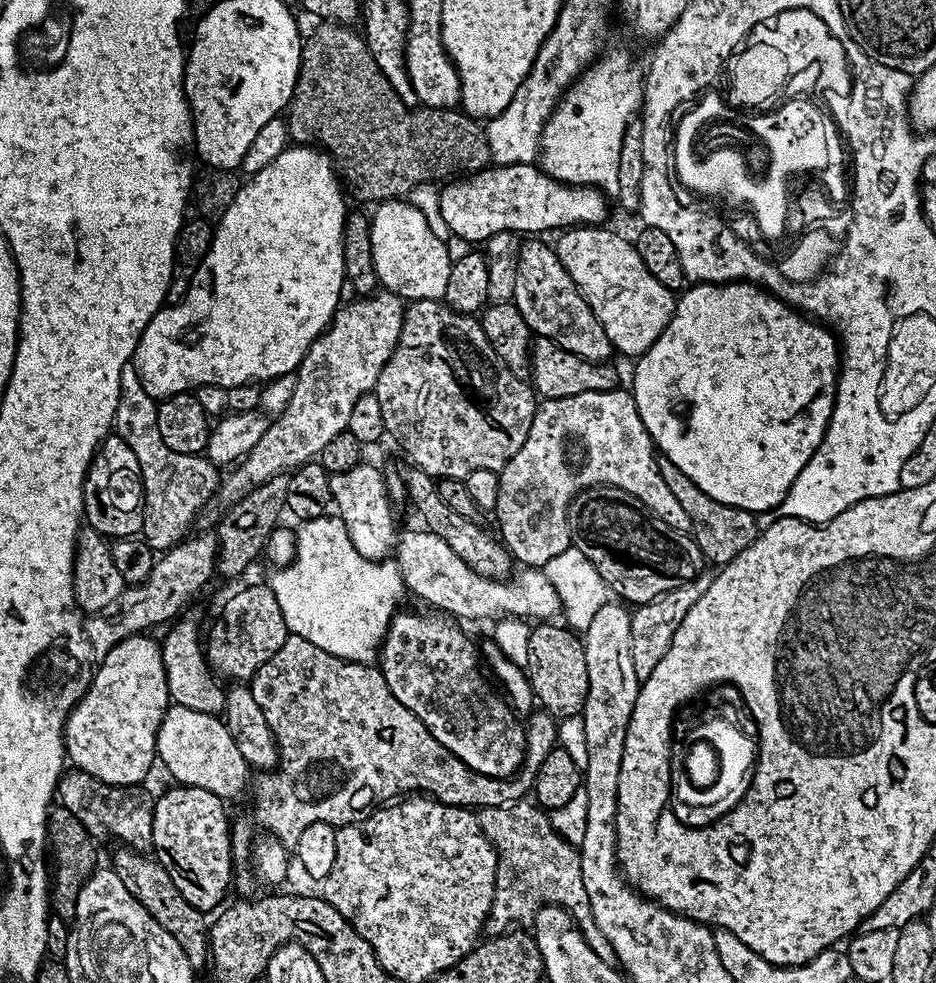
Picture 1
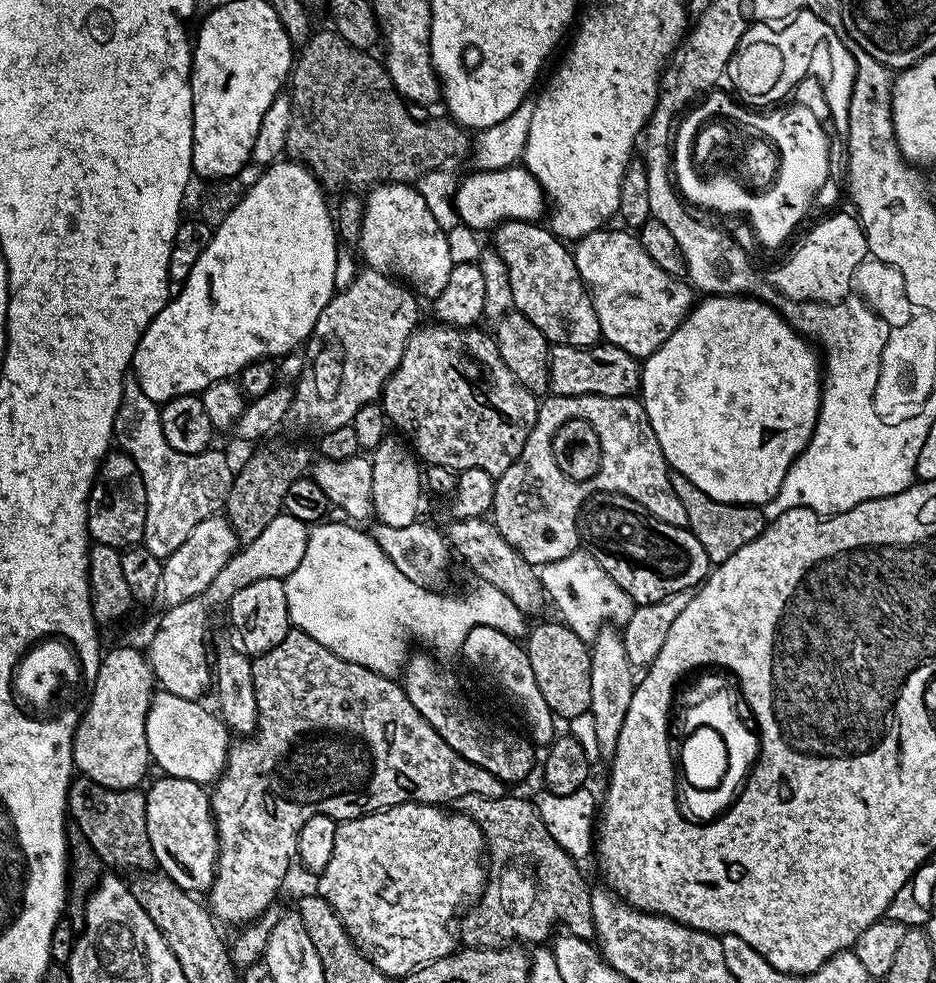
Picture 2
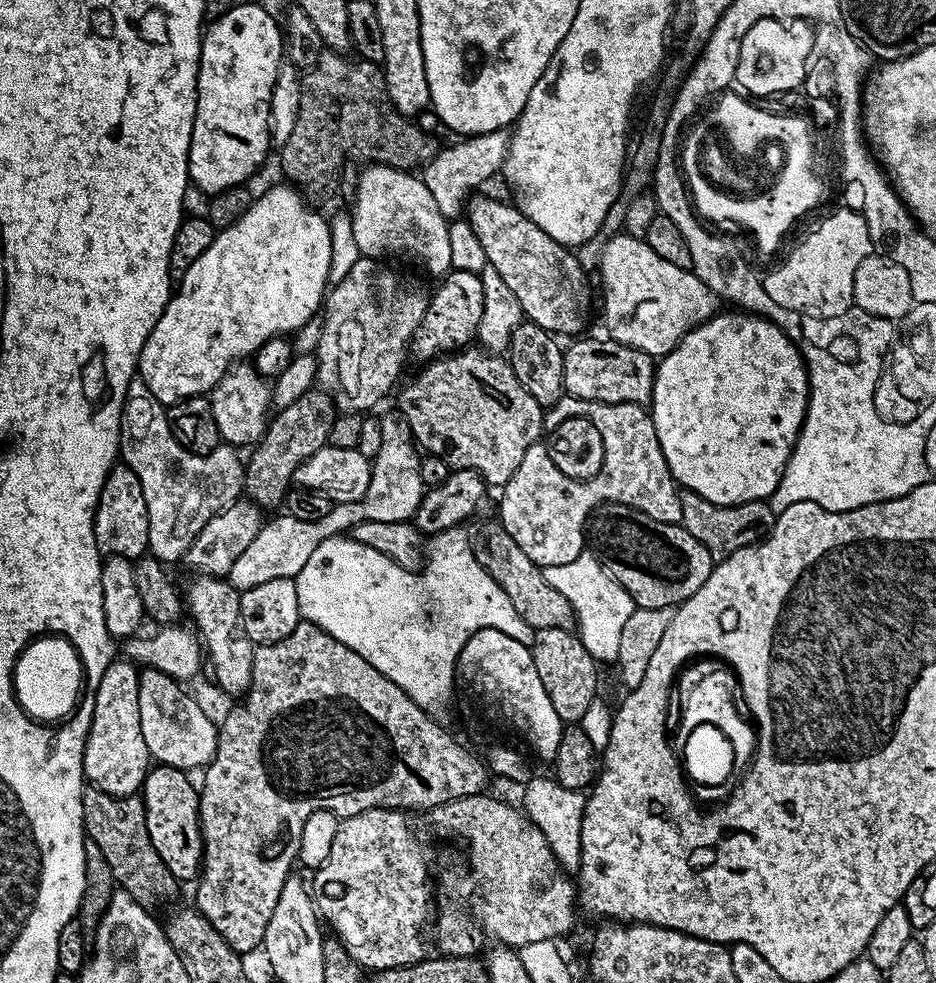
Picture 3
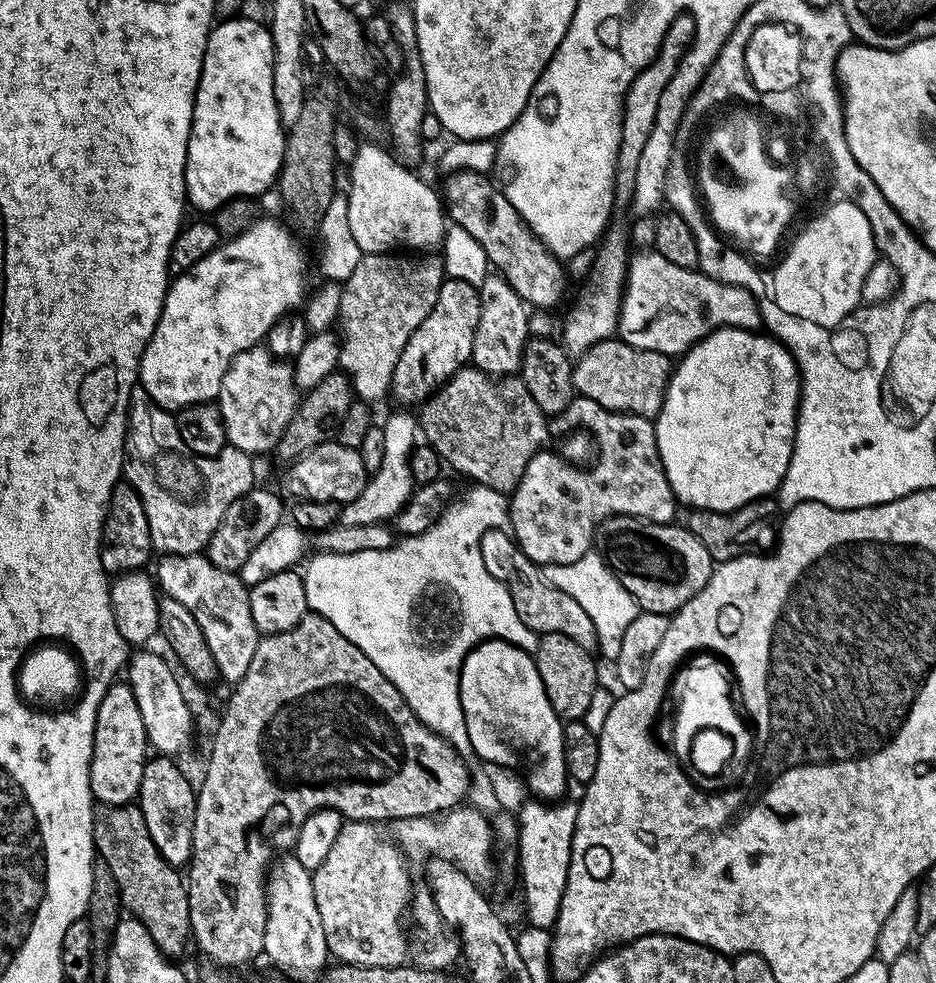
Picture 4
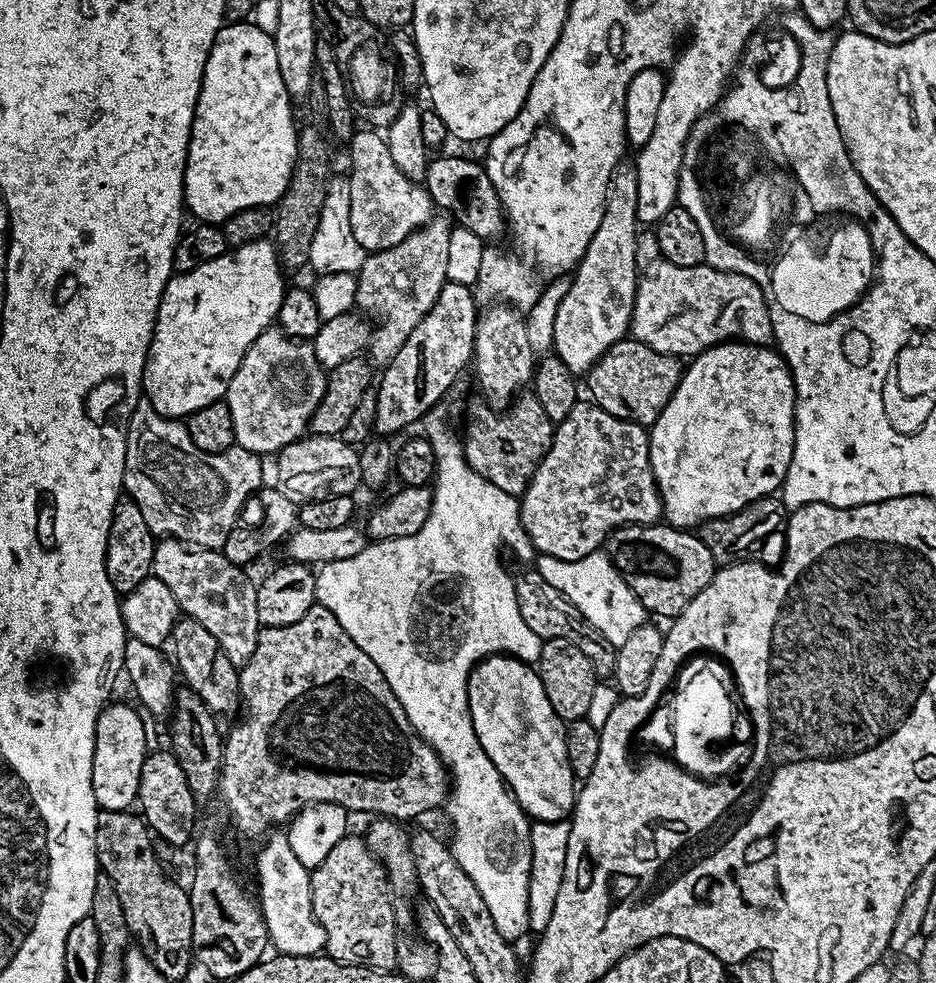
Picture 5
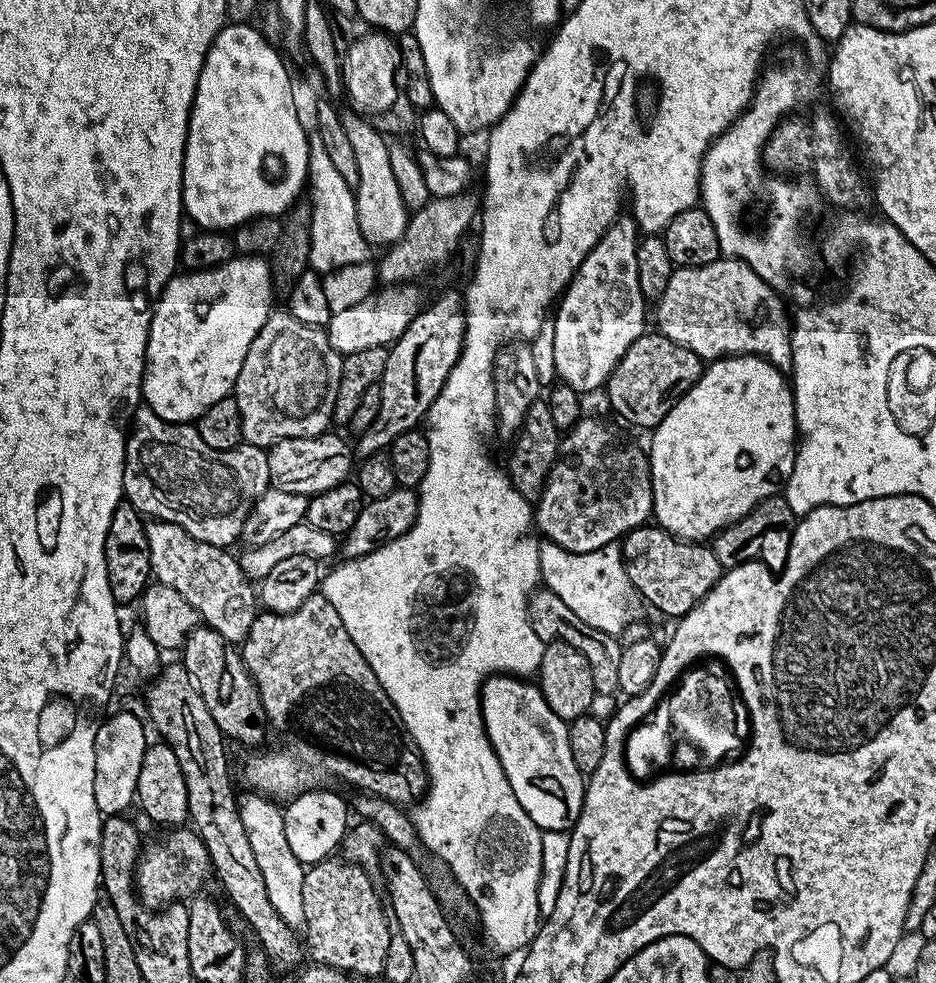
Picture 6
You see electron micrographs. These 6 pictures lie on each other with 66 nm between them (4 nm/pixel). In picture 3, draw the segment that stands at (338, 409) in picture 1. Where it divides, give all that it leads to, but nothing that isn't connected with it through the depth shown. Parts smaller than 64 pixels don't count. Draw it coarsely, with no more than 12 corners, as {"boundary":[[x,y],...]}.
{"boundary":[[368,258],[322,304],[316,384],[367,413],[404,368],[423,286]]}

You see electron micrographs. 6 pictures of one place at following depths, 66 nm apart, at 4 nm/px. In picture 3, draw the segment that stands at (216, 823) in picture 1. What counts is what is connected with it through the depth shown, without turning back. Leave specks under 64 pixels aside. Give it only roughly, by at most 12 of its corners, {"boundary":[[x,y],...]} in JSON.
{"boundary":[[157,763],[142,789],[150,842],[177,882],[204,859],[200,794]]}

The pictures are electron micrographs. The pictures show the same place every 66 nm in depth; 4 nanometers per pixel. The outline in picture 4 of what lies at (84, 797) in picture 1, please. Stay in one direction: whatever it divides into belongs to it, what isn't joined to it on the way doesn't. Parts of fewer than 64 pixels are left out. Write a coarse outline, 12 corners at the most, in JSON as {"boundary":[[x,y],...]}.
{"boundary":[[139,803],[100,804],[92,843],[162,955],[190,944],[185,877]]}

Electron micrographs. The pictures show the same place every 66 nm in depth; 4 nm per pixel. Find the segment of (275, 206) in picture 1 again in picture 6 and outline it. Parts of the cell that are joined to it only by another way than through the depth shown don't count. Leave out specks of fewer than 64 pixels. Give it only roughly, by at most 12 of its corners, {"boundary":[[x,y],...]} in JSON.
{"boundary":[[269,261],[173,275],[143,403],[194,422],[233,395],[274,311]]}

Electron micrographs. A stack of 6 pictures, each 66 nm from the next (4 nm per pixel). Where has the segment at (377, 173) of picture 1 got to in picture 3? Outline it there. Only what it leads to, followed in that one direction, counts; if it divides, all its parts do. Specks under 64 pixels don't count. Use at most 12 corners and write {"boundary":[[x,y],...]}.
{"boundary":[[324,50],[300,80],[280,168],[335,197],[352,152],[416,170],[437,137],[390,102],[381,65]]}

